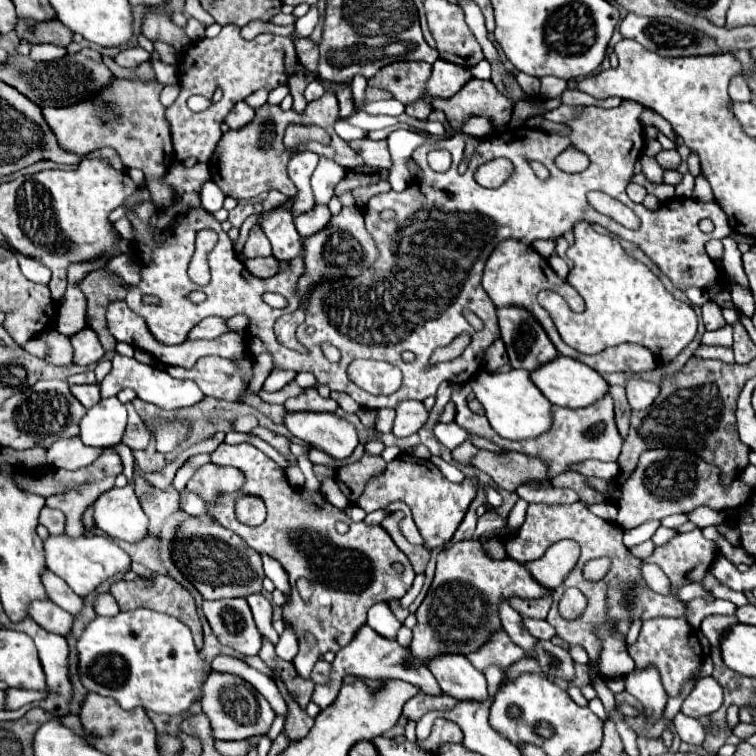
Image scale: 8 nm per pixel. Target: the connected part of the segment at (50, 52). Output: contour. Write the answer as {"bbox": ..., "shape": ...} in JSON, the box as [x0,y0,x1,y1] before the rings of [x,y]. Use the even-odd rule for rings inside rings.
{"bbox":[31,44,67,62],"shape":[[[37,44],[37,46],[31,46],[31,58],[35,62],[51,62],[51,60],[57,60],[57,58],[63,58],[67,54],[65,48],[61,46],[55,46],[55,44]]]}

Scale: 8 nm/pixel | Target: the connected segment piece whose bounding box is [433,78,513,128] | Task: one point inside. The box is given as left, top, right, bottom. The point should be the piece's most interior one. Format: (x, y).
(478, 97)

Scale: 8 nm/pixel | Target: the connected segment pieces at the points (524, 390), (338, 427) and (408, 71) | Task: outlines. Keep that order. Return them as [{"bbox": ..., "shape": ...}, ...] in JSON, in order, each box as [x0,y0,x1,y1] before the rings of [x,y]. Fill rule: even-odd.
[{"bbox":[469,370,551,440],"shape":[[[509,370],[505,374],[491,374],[491,372],[477,372],[475,378],[469,382],[473,388],[475,398],[483,404],[485,414],[489,418],[491,428],[509,440],[525,440],[537,438],[551,426],[551,402],[537,390],[531,382],[527,370]]]},{"bbox":[283,412,359,460],"shape":[[[285,412],[283,424],[295,438],[307,442],[313,448],[323,450],[333,460],[345,460],[359,445],[356,428],[345,418],[339,418],[335,412]]]},{"bbox":[369,60,431,106],"shape":[[[401,60],[381,68],[369,80],[369,86],[389,90],[395,100],[407,106],[425,92],[425,82],[429,78],[429,72],[431,72],[431,64],[427,62]]]}]

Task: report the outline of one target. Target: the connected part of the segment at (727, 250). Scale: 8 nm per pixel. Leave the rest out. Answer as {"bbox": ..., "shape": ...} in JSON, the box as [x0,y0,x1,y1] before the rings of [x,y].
{"bbox":[723,238,749,290],"shape":[[[725,238],[723,240],[723,268],[727,274],[733,274],[737,280],[741,280],[741,286],[749,290],[749,282],[747,282],[747,276],[743,272],[743,264],[741,264],[741,252],[737,250],[737,242],[731,240],[731,238]]]}

